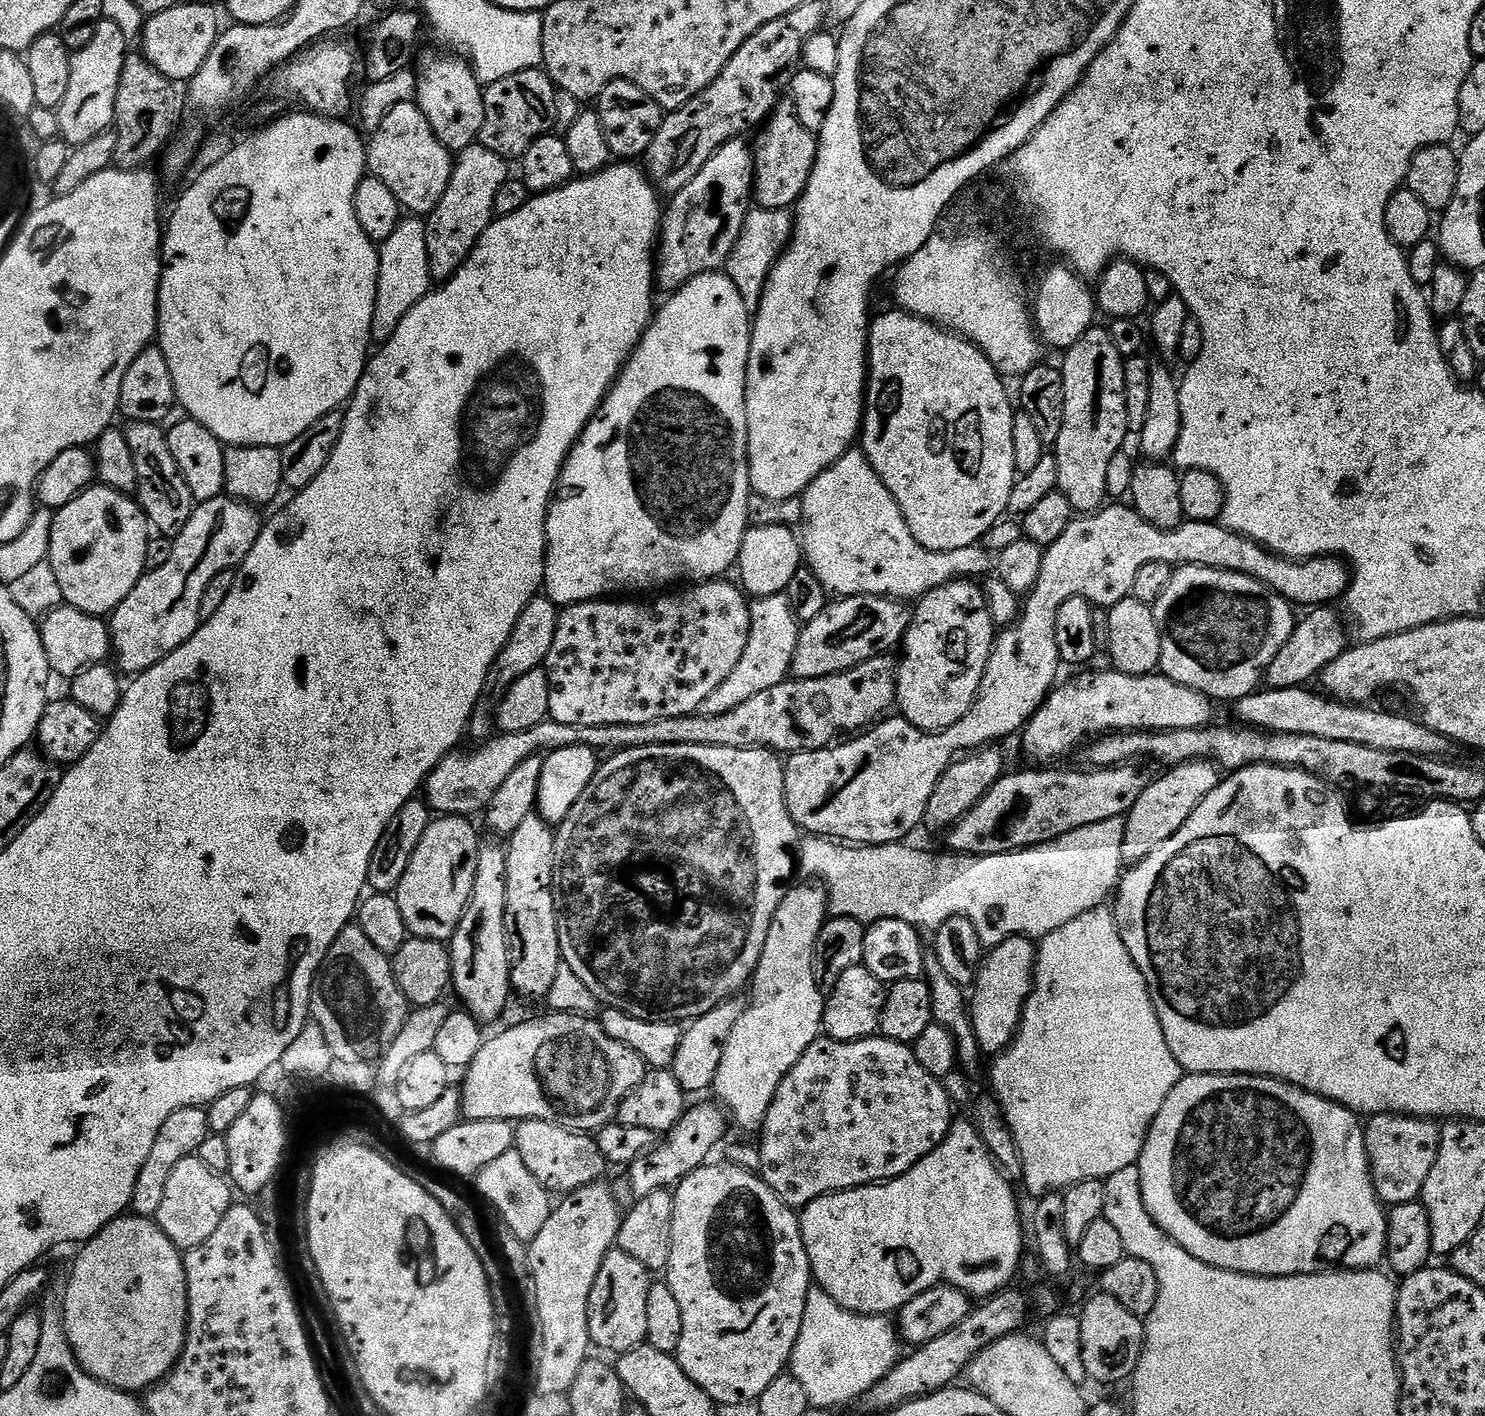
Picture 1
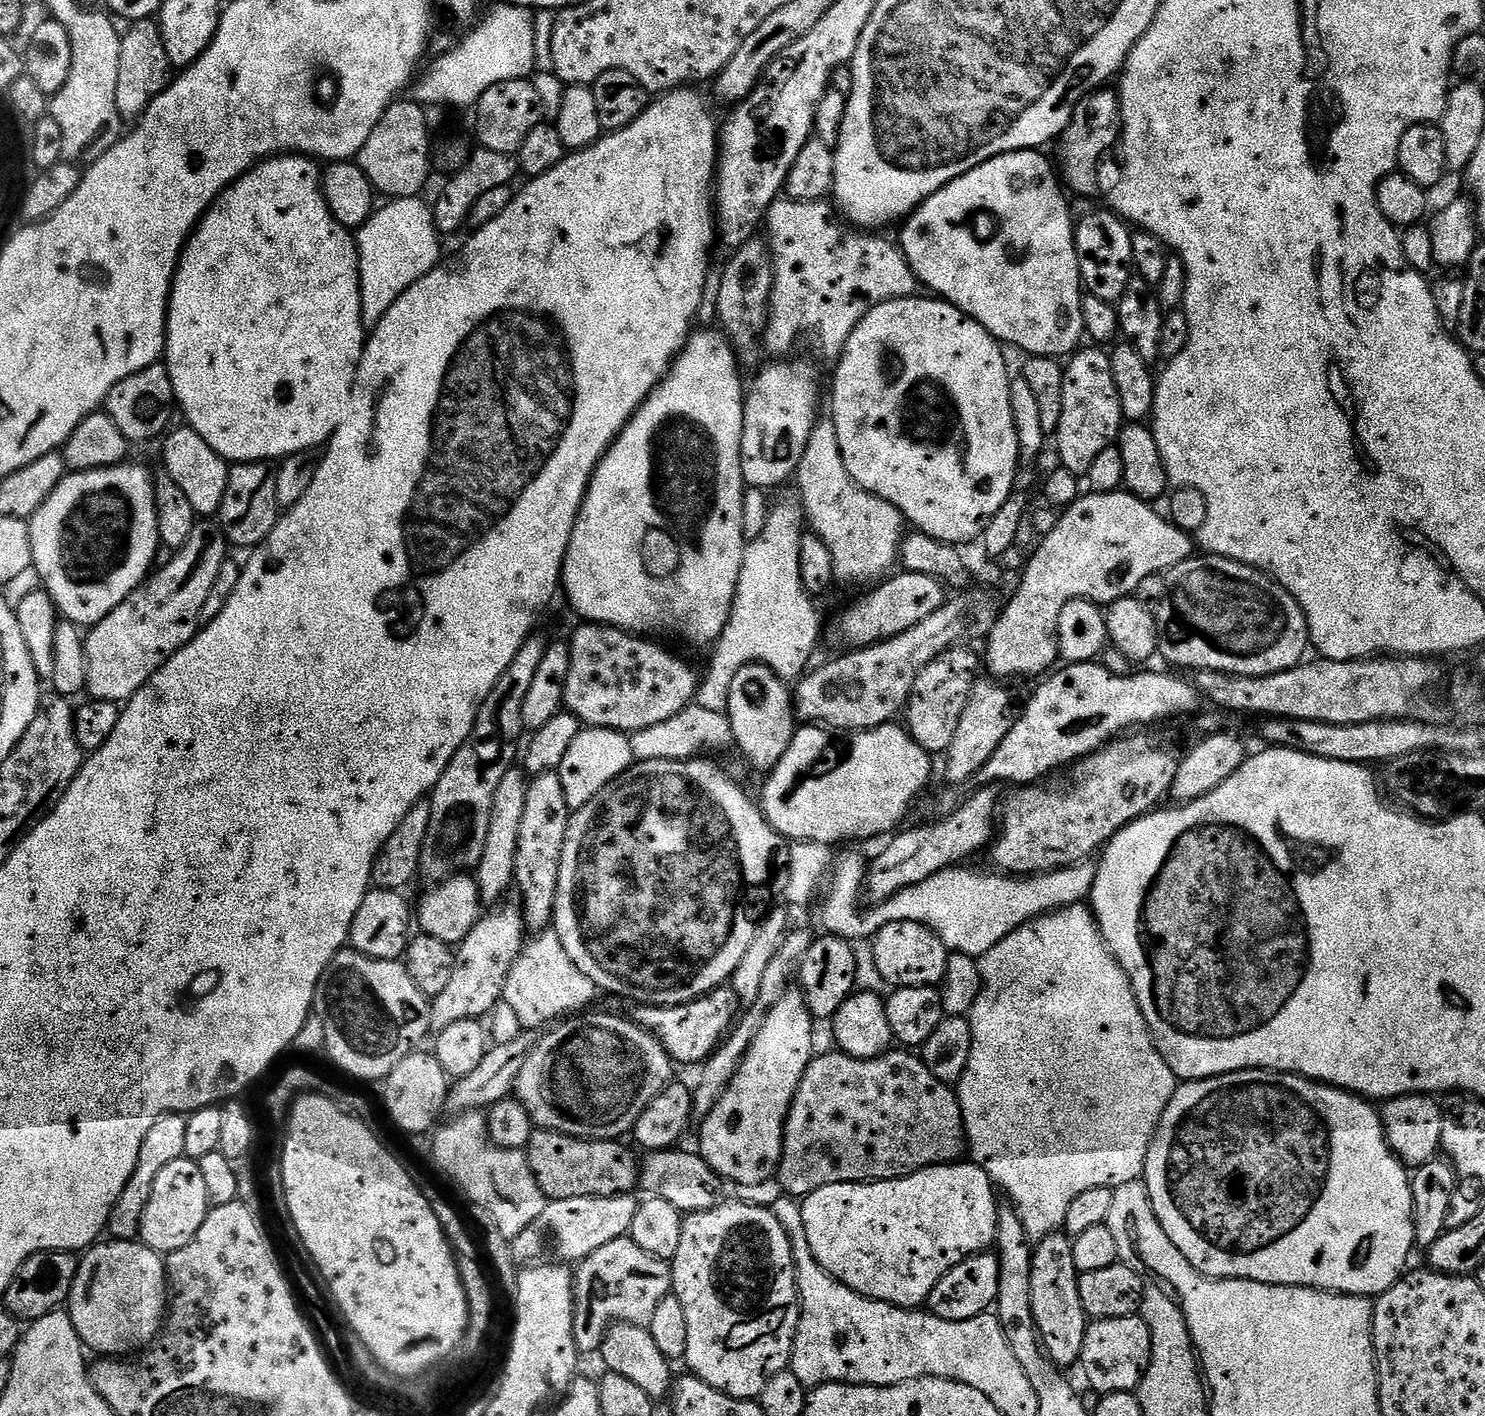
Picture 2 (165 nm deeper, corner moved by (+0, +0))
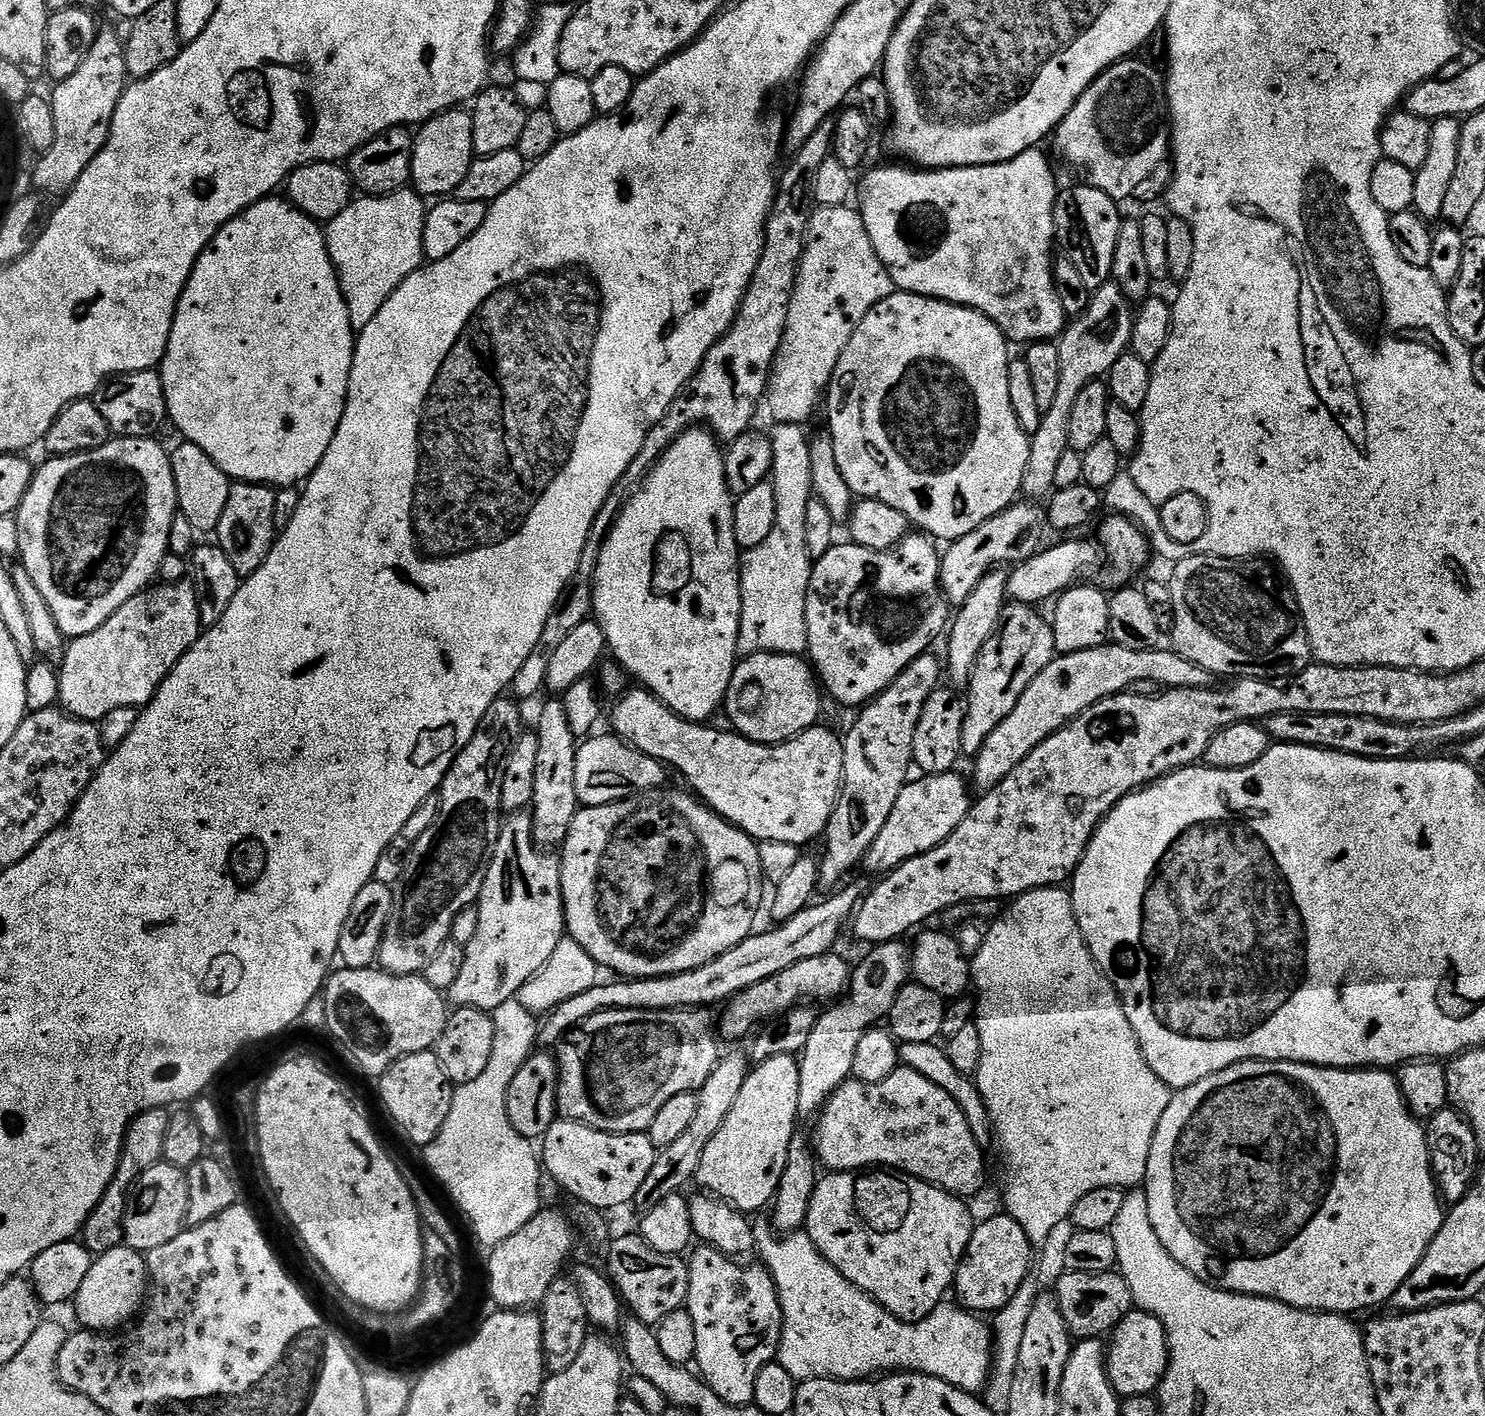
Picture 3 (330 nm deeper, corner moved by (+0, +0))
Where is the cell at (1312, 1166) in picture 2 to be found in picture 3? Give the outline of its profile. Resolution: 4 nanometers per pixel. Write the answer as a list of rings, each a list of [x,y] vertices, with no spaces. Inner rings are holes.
[[[1239,1060],[1234,1066],[1230,1066],[1221,1072],[1210,1074],[1198,1082],[1194,1082],[1189,1088],[1179,1089],[1173,1095],[1170,1106],[1166,1106],[1166,1114],[1158,1122],[1158,1130],[1154,1134],[1154,1142],[1150,1146],[1150,1158],[1148,1169],[1144,1175],[1143,1191],[1148,1198],[1150,1210],[1150,1222],[1162,1238],[1162,1246],[1190,1274],[1194,1274],[1202,1282],[1210,1286],[1220,1288],[1223,1292],[1237,1292],[1243,1296],[1265,1296],[1271,1300],[1277,1300],[1283,1304],[1289,1304],[1295,1308],[1301,1308],[1307,1312],[1339,1312],[1341,1314],[1356,1314],[1352,1312],[1364,1312],[1367,1308],[1376,1308],[1379,1304],[1387,1305],[1393,1294],[1406,1282],[1406,1278],[1422,1262],[1430,1242],[1438,1234],[1446,1215],[1445,1205],[1442,1203],[1440,1193],[1436,1191],[1436,1180],[1432,1176],[1432,1159],[1428,1153],[1428,1133],[1425,1125],[1406,1106],[1404,1095],[1400,1089],[1400,1081],[1388,1070],[1353,1070],[1351,1068],[1320,1068],[1316,1064],[1298,1064],[1295,1060]]]

